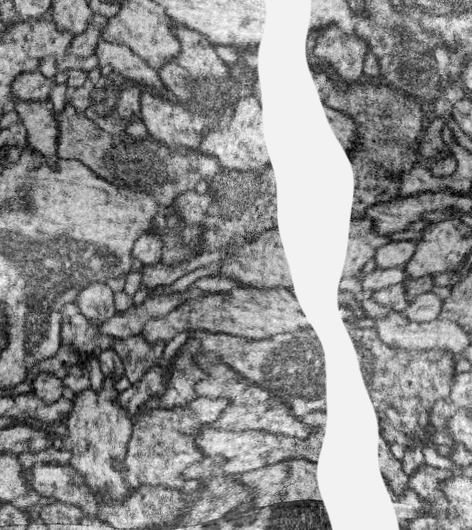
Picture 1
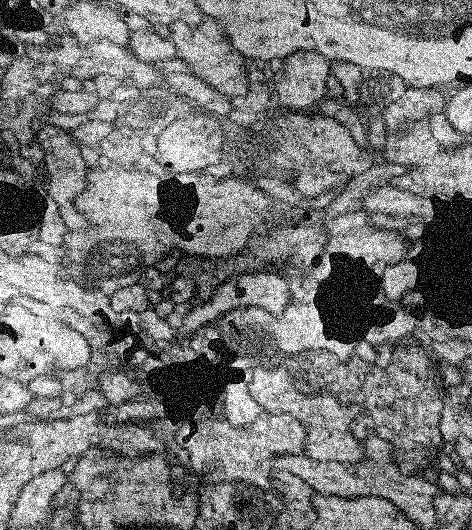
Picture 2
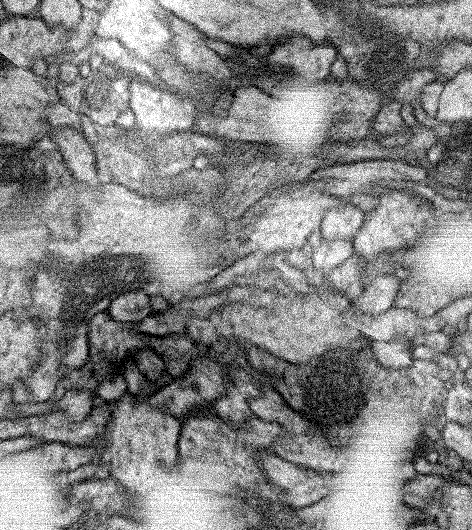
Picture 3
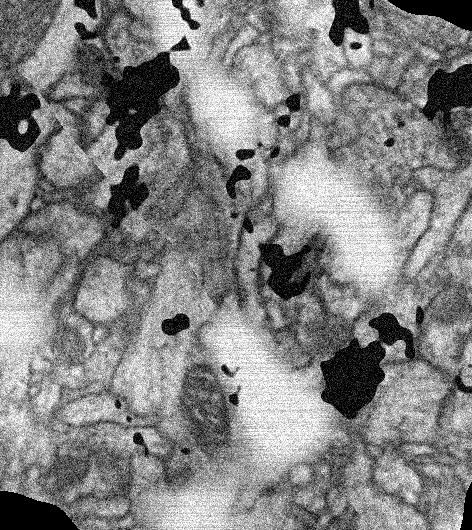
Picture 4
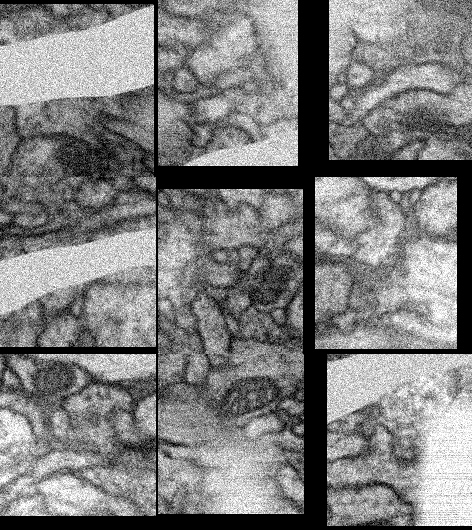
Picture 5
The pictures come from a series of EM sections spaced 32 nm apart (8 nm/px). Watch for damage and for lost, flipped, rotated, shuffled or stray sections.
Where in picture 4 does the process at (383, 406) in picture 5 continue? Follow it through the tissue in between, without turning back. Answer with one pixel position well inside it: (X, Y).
(398, 137)

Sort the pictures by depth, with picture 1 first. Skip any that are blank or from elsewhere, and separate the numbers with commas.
1, 3, 4, 5, 2

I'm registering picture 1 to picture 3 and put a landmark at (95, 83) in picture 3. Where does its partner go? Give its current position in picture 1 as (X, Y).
(105, 90)

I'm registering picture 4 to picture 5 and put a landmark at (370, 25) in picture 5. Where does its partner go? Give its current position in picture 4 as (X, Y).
(202, 303)

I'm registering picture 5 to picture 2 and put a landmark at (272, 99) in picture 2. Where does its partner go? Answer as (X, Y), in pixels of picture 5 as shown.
(409, 228)

